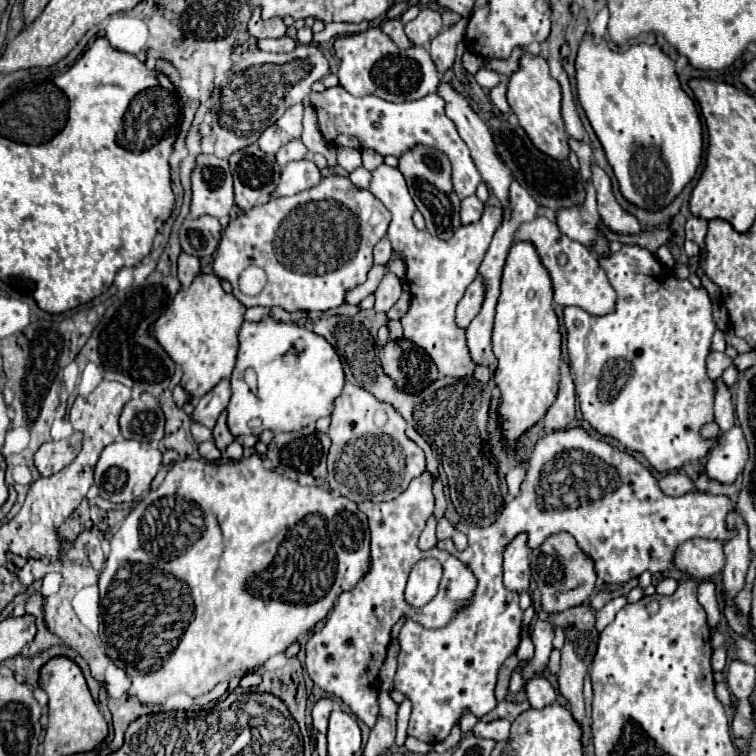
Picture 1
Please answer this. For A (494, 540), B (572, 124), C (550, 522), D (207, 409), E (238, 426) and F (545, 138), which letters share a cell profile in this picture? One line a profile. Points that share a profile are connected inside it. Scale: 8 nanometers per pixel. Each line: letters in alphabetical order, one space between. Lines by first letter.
A C
B
D
E
F

